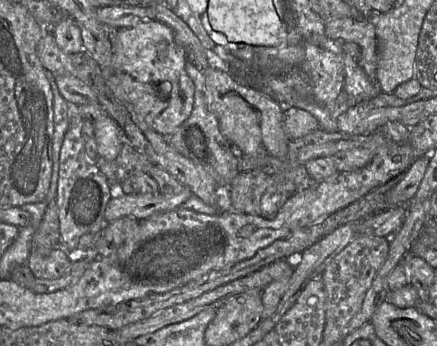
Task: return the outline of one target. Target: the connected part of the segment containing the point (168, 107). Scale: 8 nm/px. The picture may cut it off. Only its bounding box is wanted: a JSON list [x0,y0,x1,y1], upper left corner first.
[107,20,194,136]

